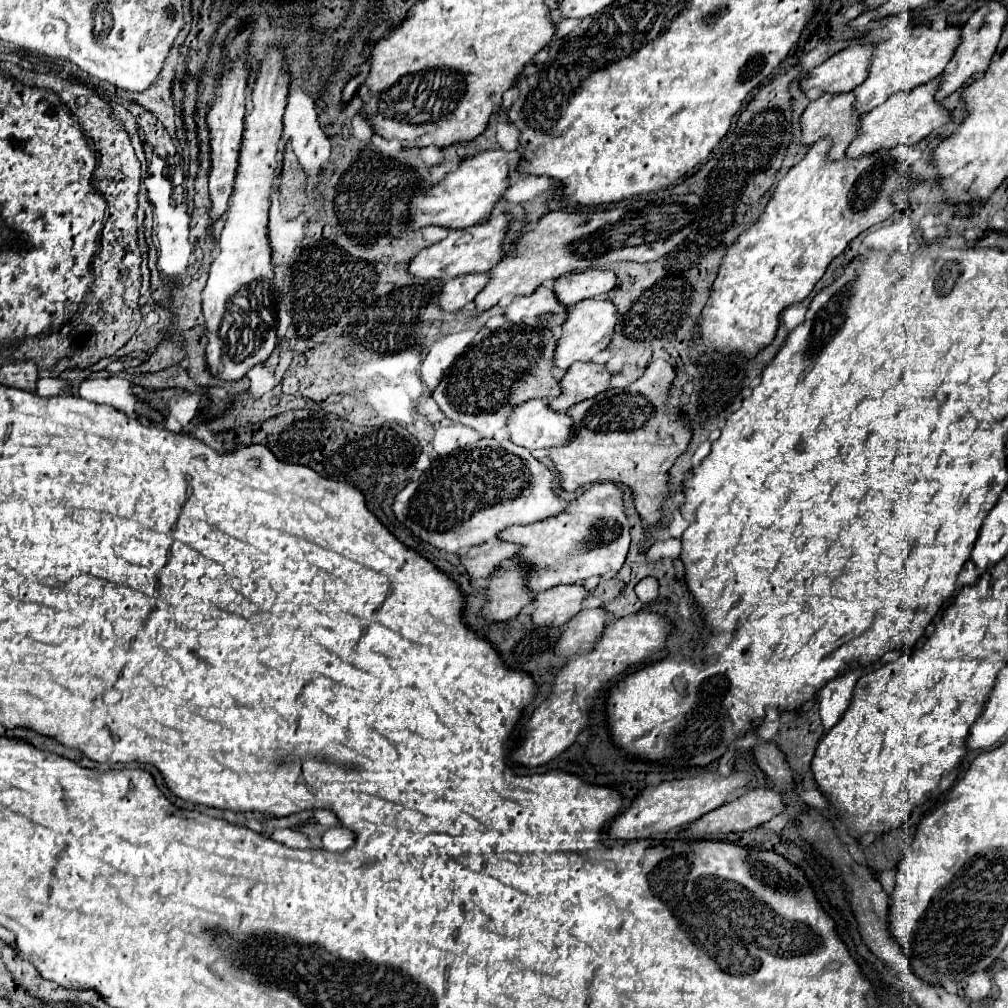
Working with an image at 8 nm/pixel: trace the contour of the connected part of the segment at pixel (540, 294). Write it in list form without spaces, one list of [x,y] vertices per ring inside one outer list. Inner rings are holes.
[[[538,286],[530,296],[514,298],[506,308],[504,316],[512,324],[546,328],[556,332],[566,320],[566,306],[562,306],[548,286]]]

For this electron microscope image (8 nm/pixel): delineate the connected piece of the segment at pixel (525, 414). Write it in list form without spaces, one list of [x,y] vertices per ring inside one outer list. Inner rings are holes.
[[[526,400],[508,414],[508,438],[514,444],[524,446],[528,450],[540,450],[540,448],[548,450],[554,446],[562,446],[570,440],[570,436],[572,436],[570,418],[564,412],[550,410],[544,400]]]

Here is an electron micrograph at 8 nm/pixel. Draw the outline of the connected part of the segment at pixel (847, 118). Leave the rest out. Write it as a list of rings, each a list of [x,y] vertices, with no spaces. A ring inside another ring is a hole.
[[[846,92],[846,94],[822,94],[816,102],[810,102],[808,108],[804,110],[802,118],[800,118],[800,128],[802,128],[802,138],[800,138],[800,144],[802,146],[812,146],[816,144],[818,140],[822,138],[828,138],[830,140],[830,152],[828,152],[828,160],[838,160],[838,158],[844,158],[844,152],[850,144],[850,140],[854,138],[856,134],[856,128],[858,128],[858,122],[860,122],[860,116],[854,116],[854,92]]]

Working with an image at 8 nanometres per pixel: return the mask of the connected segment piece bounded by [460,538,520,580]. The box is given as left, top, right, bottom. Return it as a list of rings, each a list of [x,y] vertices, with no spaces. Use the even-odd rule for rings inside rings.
[[[494,538],[490,542],[484,542],[482,546],[472,546],[468,552],[464,552],[460,556],[460,564],[472,580],[480,580],[488,578],[488,574],[492,574],[500,562],[514,558],[518,550],[520,548],[516,544]]]

